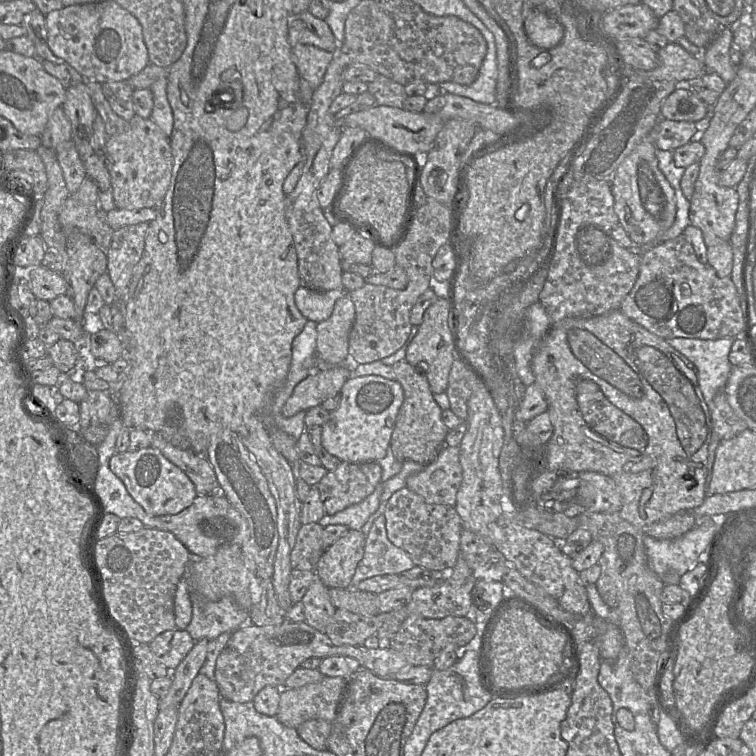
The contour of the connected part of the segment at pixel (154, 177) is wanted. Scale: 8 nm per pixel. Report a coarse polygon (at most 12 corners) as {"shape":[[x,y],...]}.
{"shape":[[135,114],[109,136],[116,207],[159,205],[171,181],[169,138]]}

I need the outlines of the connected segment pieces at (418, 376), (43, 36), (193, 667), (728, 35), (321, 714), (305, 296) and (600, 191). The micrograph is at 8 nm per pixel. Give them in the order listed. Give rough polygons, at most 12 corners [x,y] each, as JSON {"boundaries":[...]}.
{"boundaries":[[[392,365],[404,391],[390,446],[427,466],[449,429],[422,371]],[[38,9],[22,23],[32,40],[36,57],[64,66],[71,83],[83,76],[48,46],[45,15]],[[209,640],[195,642],[172,672],[159,709],[179,707],[206,660]],[[722,27],[702,53],[706,72],[726,84],[736,74],[729,58],[732,27]],[[348,680],[282,689],[275,717],[295,729],[310,719],[331,724]],[[300,286],[297,308],[308,321],[332,315],[344,288],[314,291]],[[609,181],[562,199],[539,296],[551,326],[620,309],[641,253],[613,238]]]}

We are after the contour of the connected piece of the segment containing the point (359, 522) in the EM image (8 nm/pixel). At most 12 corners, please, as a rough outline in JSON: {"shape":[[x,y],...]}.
{"shape":[[382,482],[362,502],[335,515],[324,515],[323,527],[340,524],[361,530],[378,509]]}

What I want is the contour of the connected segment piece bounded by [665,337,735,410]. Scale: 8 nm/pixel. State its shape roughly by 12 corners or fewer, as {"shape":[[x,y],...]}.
{"shape":[[735,338],[665,340],[695,365],[710,410]]}

